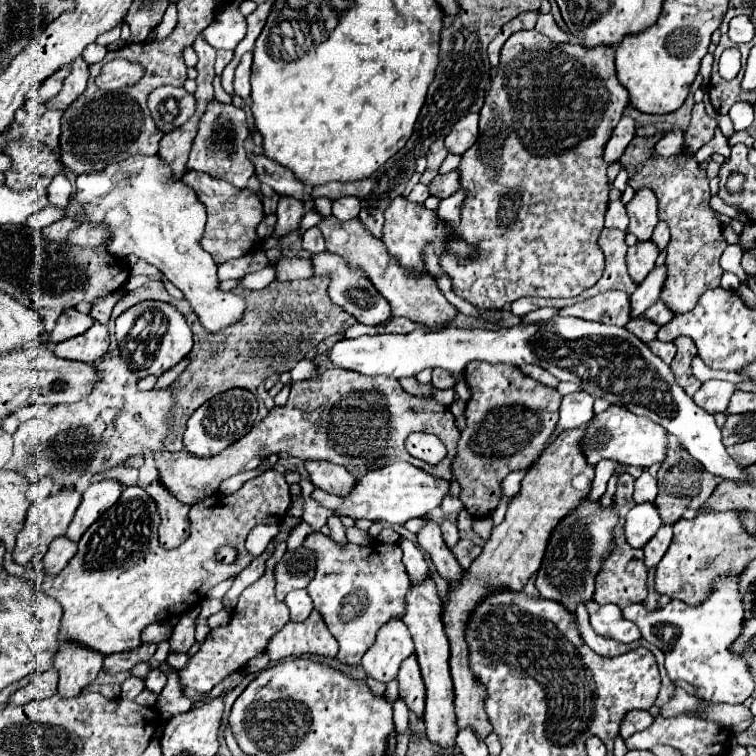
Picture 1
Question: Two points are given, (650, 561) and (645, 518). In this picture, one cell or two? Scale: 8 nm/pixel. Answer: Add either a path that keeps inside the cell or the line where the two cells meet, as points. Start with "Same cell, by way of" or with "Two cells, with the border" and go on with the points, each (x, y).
Two cells, with the border (642, 549), (651, 540), (651, 537), (653, 537), (653, 535), (657, 533), (657, 531), (662, 527), (662, 525)

